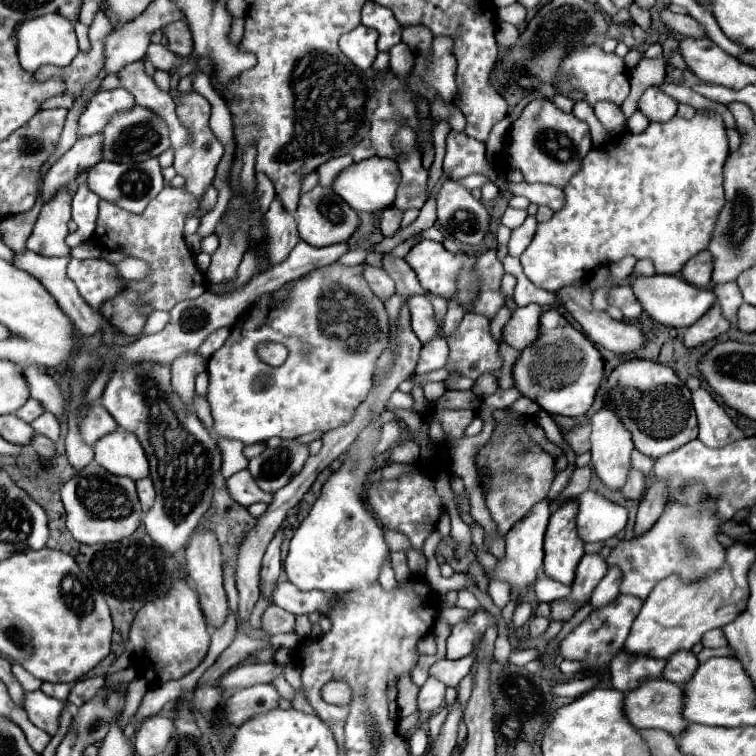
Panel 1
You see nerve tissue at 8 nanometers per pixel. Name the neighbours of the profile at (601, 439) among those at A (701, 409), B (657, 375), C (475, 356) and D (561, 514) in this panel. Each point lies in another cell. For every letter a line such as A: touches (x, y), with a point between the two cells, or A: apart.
A: apart
B: touches (623, 424)
C: apart
D: apart

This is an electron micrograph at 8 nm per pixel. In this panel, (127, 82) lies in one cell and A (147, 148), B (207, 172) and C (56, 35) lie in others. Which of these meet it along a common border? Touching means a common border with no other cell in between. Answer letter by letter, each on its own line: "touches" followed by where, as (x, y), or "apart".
A: touches (160, 118)
B: touches (181, 123)
C: apart

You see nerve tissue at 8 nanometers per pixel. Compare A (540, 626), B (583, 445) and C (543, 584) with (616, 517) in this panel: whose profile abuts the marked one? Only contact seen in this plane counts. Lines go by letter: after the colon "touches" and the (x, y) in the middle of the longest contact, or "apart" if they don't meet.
A: apart
B: apart
C: apart

